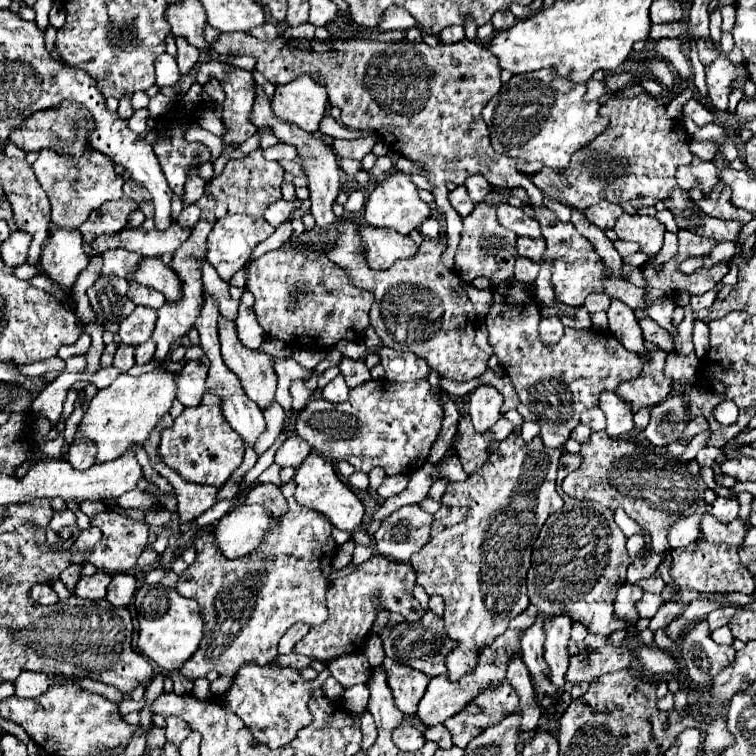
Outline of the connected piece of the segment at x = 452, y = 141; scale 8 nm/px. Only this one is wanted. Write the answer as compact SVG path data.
M207 26L205 28L205 40L213 46L213 50L221 56L241 56L249 54L257 58L257 70L275 86L291 82L293 76L301 74L311 74L315 80L319 80L321 86L327 88L329 102L331 106L337 106L341 110L341 122L347 128L353 130L369 130L377 132L383 142L387 142L387 134L393 136L393 150L397 150L403 158L415 162L427 172L427 178L433 186L433 196L437 208L443 210L445 220L449 220L447 226L447 250L443 254L443 264L453 268L453 258L459 246L459 236L461 236L461 216L451 208L447 200L447 182L465 182L473 174L481 174L487 178L491 188L525 188L533 204L543 206L543 192L537 190L537 186L519 174L515 170L515 160L509 158L497 158L495 150L491 148L489 142L489 130L483 122L481 110L485 108L487 100L491 100L497 90L501 88L501 78L499 78L499 64L497 58L483 48L483 44L471 42L471 40L461 40L455 44L439 44L435 48L419 44L419 48L413 48L409 42L393 44L393 42L381 42L381 40L287 40L283 36L277 36L275 40L263 42L257 40L249 34L243 32L233 32L233 34L221 34L215 28Z

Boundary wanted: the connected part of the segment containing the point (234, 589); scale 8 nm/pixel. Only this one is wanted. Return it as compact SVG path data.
M281 486L287 498L287 514L273 518L273 528L265 532L265 540L257 552L249 552L241 560L225 560L219 554L213 534L201 532L193 546L197 560L177 580L175 590L199 602L203 618L201 648L183 664L181 674L189 680L203 678L209 670L221 676L237 676L241 664L269 664L277 656L277 644L287 628L295 622L309 626L327 620L325 592L337 544L331 536L331 522L309 508L295 502L295 488Z

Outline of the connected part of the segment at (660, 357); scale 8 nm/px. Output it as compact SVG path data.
M649 350L645 356L641 356L645 364L641 376L617 386L617 396L621 396L621 400L625 400L633 412L639 408L653 408L669 396L671 378L663 374L667 354L669 352L665 350Z

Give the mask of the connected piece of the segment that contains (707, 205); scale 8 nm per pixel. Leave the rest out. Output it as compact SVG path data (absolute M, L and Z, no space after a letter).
M721 184L715 186L715 190L709 194L709 198L703 198L703 194L697 188L693 188L689 192L689 196L707 216L715 216L721 220L737 220L737 222L741 222L741 226L745 226L753 218L751 212L739 210L729 202L729 190L721 188Z

